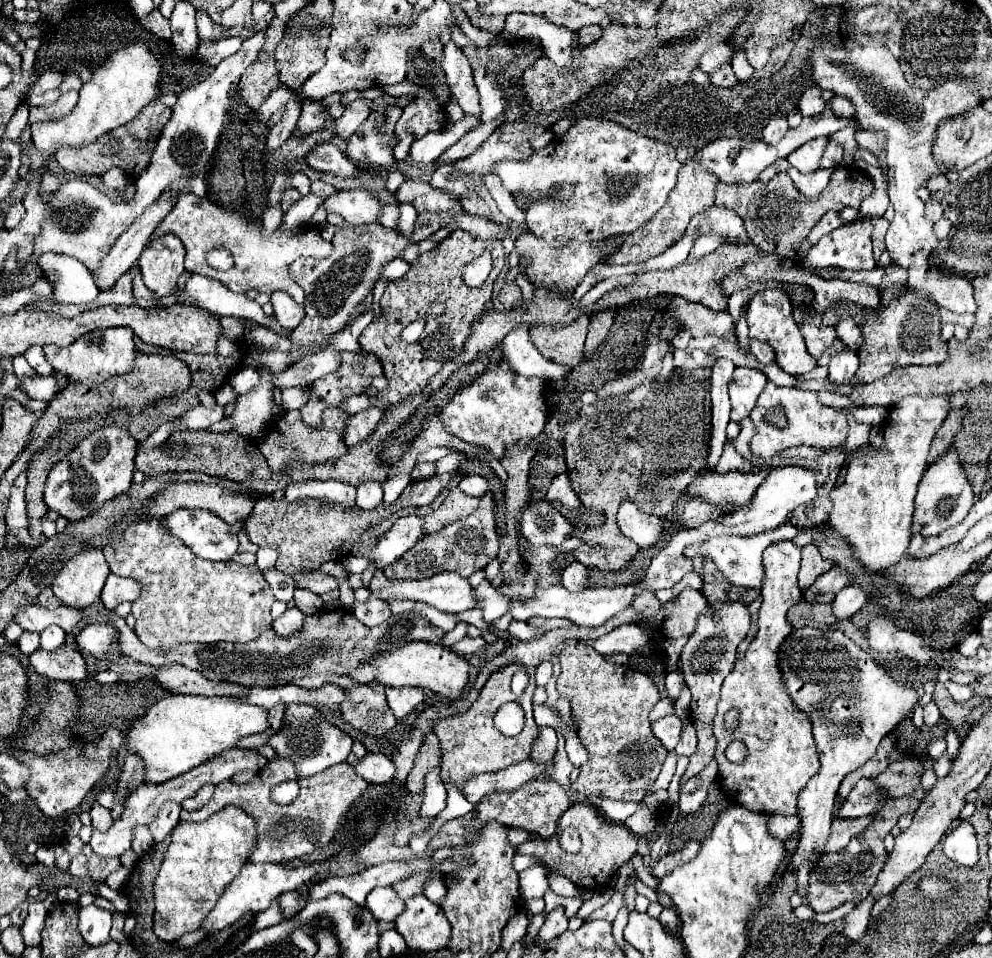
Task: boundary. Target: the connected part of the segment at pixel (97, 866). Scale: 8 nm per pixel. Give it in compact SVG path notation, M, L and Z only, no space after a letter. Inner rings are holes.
M96 855L90 857L90 877L94 881L106 881L106 877L112 871L116 871L118 867L122 867L122 863L116 857L110 857L110 859L102 859L102 857L96 857Z

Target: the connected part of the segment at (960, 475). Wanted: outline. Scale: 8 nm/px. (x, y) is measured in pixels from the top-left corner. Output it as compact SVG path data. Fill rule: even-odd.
M946 451L936 463L932 463L922 481L918 483L918 493L914 499L914 519L912 519L912 533L920 533L922 537L934 537L948 527L958 525L968 515L970 507L974 505L972 485L968 483L964 469L958 461L956 451Z

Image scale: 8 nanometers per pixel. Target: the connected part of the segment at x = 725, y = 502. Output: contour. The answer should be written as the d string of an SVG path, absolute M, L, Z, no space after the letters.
M752 471L752 473L708 473L700 483L690 485L686 491L692 493L694 497L704 497L706 501L718 505L718 507L728 507L732 505L734 509L740 509L748 505L756 489L760 487L760 481L764 481L762 471Z

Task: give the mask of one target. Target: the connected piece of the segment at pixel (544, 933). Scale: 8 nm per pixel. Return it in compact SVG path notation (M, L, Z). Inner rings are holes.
M556 907L552 913L546 915L546 921L544 921L538 937L540 937L540 941L552 941L560 933L564 933L566 927L568 927L568 919L564 913L564 907Z

